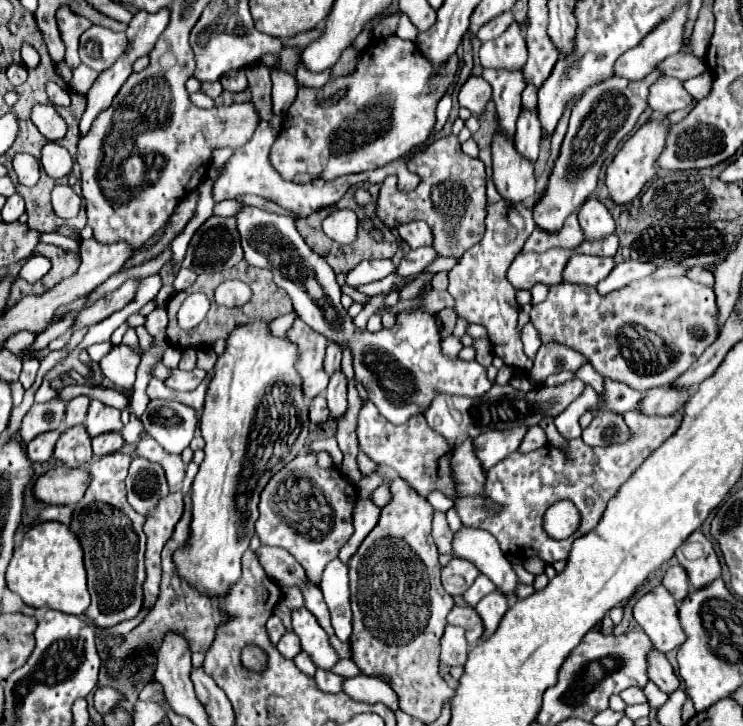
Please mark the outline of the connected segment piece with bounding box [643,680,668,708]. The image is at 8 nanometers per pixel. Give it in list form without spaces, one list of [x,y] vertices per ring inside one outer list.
[[[649,680],[643,690],[650,708],[659,708],[668,700],[668,695],[663,693],[651,680]]]

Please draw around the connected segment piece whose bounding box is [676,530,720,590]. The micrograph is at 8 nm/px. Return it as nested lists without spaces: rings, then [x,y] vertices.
[[[696,530],[690,536],[688,542],[700,542],[702,544],[702,554],[698,558],[690,560],[690,558],[684,556],[682,548],[678,548],[676,550],[676,558],[686,568],[692,590],[700,590],[706,584],[710,584],[712,580],[720,578],[720,562],[718,562],[718,556],[716,556],[714,548],[712,548],[712,542],[700,530]]]

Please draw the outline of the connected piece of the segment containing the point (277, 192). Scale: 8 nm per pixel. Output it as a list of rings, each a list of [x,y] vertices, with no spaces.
[[[260,122],[252,140],[244,146],[244,148],[238,148],[234,150],[234,154],[230,156],[230,160],[224,164],[222,172],[218,174],[216,182],[214,182],[214,188],[212,188],[212,196],[214,196],[214,204],[222,202],[222,200],[234,200],[242,194],[258,194],[258,196],[264,196],[288,210],[294,210],[298,216],[308,216],[312,214],[314,210],[318,210],[320,206],[330,206],[330,204],[336,204],[336,200],[340,200],[348,188],[352,184],[362,184],[362,182],[370,182],[370,184],[380,184],[386,176],[390,174],[396,174],[398,178],[398,188],[403,191],[410,191],[417,187],[420,182],[418,176],[414,176],[406,164],[410,158],[400,158],[396,162],[390,162],[386,164],[384,168],[376,168],[376,170],[368,170],[368,172],[362,172],[362,174],[352,174],[352,176],[342,176],[342,178],[336,178],[332,182],[326,182],[326,180],[312,180],[308,184],[292,184],[288,180],[284,180],[270,164],[268,164],[268,152],[270,152],[270,146],[272,142],[276,140],[276,132],[270,128],[268,122]]]

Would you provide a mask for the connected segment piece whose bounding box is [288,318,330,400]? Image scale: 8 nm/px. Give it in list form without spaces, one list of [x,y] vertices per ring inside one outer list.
[[[300,318],[294,322],[294,326],[288,330],[288,338],[298,344],[300,348],[300,376],[304,380],[304,396],[310,400],[324,392],[328,386],[328,374],[324,370],[324,356],[326,356],[326,344],[322,334],[312,330],[308,324],[304,324]]]

